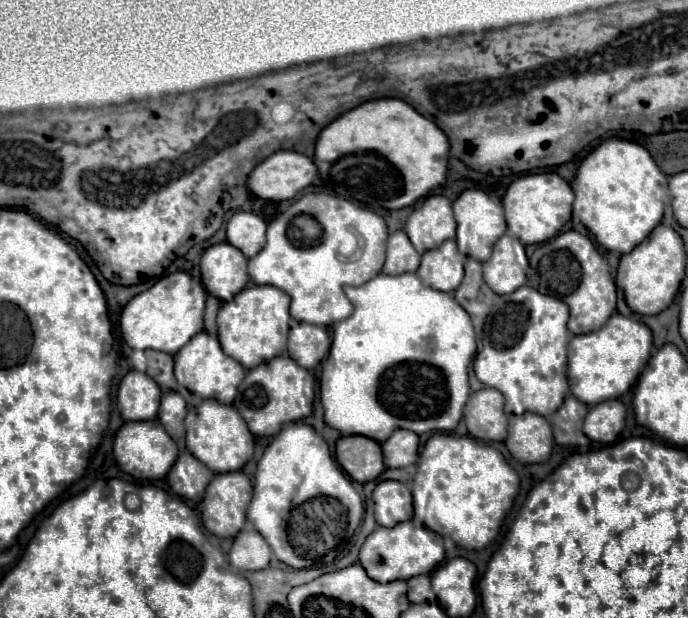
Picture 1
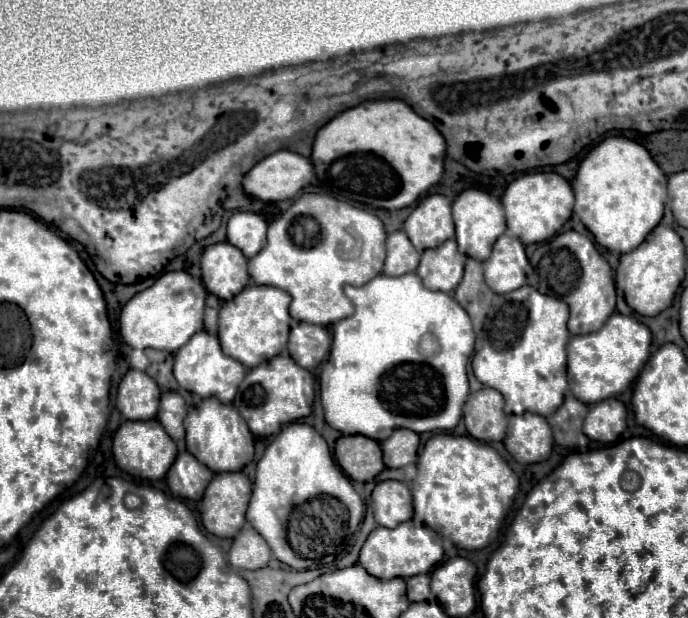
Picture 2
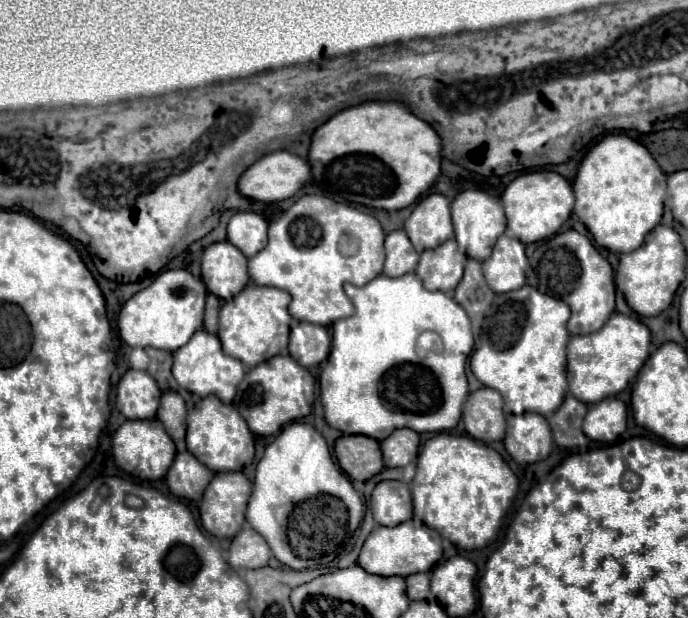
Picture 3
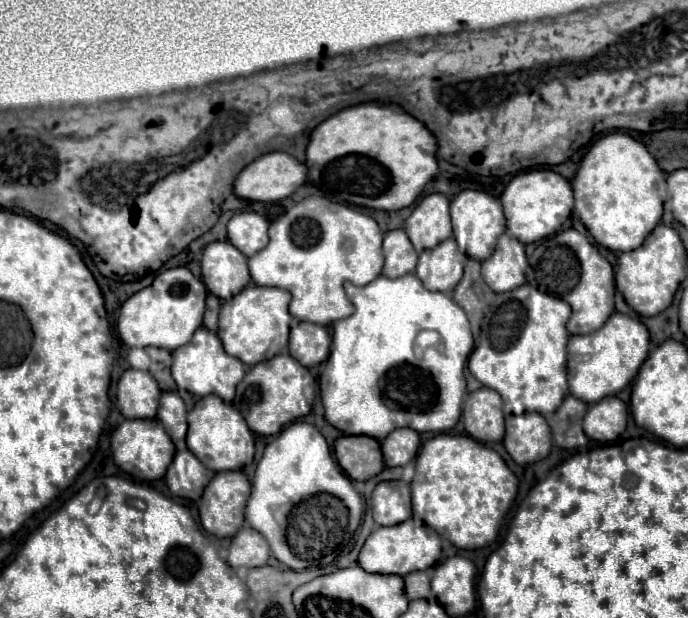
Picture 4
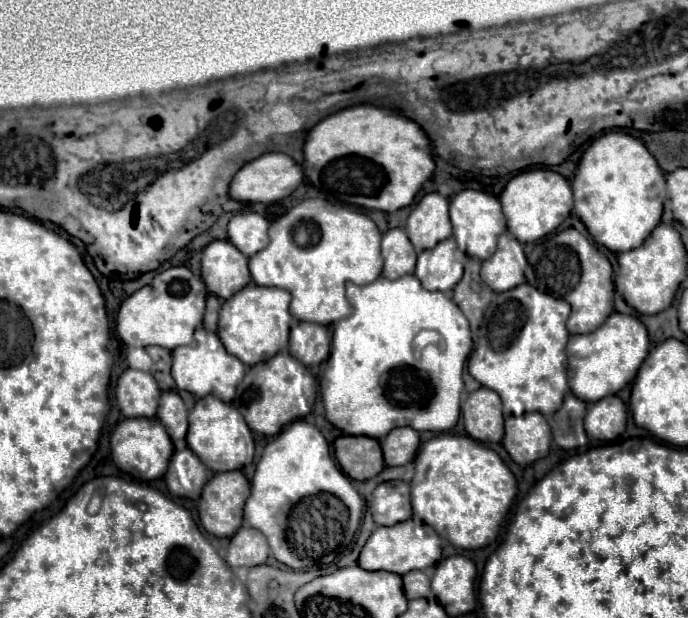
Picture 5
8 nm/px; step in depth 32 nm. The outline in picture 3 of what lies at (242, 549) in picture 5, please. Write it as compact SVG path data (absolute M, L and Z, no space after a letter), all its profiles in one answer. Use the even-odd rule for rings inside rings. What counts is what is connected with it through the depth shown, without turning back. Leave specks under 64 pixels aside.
M244 526L232 540L228 550L228 564L232 568L262 568L268 564L268 542L250 526Z

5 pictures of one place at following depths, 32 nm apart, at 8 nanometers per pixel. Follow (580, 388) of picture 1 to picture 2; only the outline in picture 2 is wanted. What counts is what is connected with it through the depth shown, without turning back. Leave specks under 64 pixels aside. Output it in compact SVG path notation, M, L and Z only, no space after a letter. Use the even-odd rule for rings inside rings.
M614 312L598 332L572 336L568 342L568 384L572 394L584 404L596 404L622 394L646 364L650 356L650 340L648 326L620 312Z

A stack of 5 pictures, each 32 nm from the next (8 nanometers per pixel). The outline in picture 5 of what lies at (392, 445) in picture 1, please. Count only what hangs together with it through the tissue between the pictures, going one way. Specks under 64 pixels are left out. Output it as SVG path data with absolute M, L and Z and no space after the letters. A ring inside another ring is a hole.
M394 428L384 440L380 440L386 466L404 466L408 464L420 446L420 434L414 428Z

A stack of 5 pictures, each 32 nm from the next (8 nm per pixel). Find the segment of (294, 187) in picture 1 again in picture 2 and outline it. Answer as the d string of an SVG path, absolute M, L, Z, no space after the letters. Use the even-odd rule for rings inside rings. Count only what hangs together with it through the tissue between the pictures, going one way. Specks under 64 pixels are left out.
M278 150L266 158L262 158L258 164L254 164L242 178L242 188L248 196L254 196L264 202L278 202L292 198L298 190L302 190L306 184L310 184L314 178L314 168L308 158L302 158L300 154L294 154L290 150Z

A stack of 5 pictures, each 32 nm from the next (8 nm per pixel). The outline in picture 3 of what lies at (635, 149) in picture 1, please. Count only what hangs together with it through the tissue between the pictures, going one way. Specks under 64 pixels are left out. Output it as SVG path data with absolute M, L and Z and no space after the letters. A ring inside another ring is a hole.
M608 134L582 160L572 189L576 196L574 214L590 230L596 244L612 252L632 252L662 218L666 174L640 142L626 134Z

